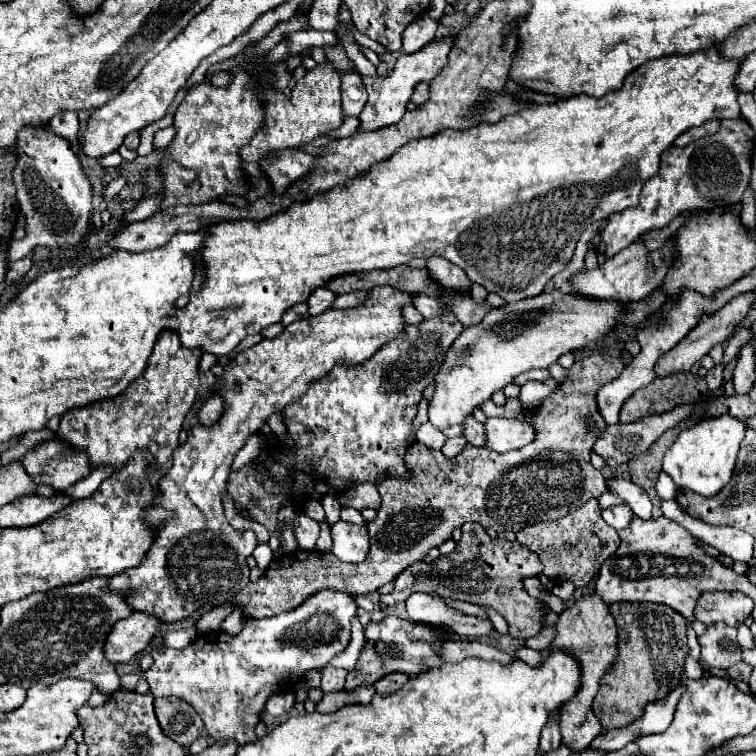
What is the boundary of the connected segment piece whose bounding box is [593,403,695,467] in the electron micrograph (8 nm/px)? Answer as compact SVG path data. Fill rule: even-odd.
M689 403L689 405L683 405L683 407L675 407L671 413L667 411L667 413L663 413L663 415L645 415L643 419L639 419L639 421L635 421L635 423L609 425L609 427L605 429L605 433L595 441L593 451L599 453L599 455L605 459L605 463L611 465L611 467L629 463L631 459L635 459L635 457L639 457L641 453L645 453L667 429L671 429L671 427L675 427L677 423L689 419L689 417L693 415L693 407L695 407L695 405Z

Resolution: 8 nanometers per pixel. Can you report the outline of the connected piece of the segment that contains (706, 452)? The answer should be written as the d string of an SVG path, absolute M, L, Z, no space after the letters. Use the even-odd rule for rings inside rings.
M731 415L701 419L695 427L679 433L677 441L669 447L663 459L663 471L681 487L695 491L703 497L715 497L731 479L737 461L739 445L745 437L745 425Z

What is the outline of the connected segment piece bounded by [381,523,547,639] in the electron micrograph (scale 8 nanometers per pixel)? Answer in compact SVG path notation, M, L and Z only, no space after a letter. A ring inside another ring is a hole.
M465 523L461 527L463 537L457 543L457 547L445 555L439 557L433 563L413 563L407 567L393 583L393 593L381 595L381 601L385 605L397 605L405 601L411 593L421 591L421 593L437 593L441 597L449 597L455 601L467 601L475 605L489 605L495 611L499 611L507 623L509 623L509 635L519 637L519 639L529 639L537 635L545 627L545 615L547 611L543 609L543 603L539 599L533 599L525 585L525 577L535 577L543 573L543 563L535 553L519 545L517 541L507 541L507 539L493 539L487 535L479 523Z

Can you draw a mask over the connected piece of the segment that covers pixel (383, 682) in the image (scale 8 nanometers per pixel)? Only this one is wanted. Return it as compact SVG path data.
M391 673L391 675L385 675L383 679L379 679L373 687L379 695L387 695L387 693L393 693L397 691L399 687L403 687L407 683L407 675L405 673Z

